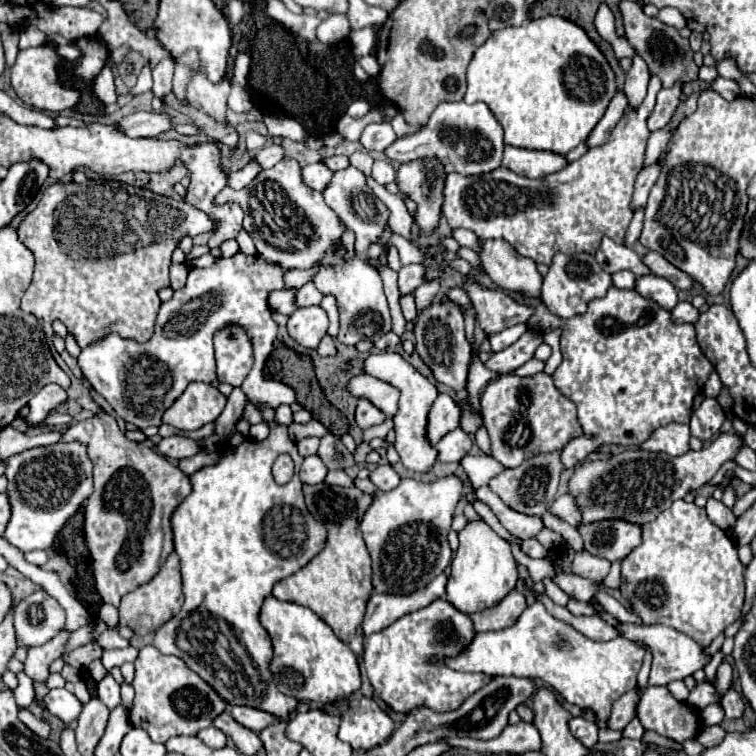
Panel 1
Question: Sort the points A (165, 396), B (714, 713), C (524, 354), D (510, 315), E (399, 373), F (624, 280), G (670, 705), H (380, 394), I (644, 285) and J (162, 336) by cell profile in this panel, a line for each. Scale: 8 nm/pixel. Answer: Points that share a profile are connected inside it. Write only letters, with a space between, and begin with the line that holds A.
A J
B
C
D
E
F
G
H
I

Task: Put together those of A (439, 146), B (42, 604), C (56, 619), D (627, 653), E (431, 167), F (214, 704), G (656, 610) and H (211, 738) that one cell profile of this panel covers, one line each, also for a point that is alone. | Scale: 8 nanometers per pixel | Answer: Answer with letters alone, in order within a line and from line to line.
A
B C
D
E
F
G
H

